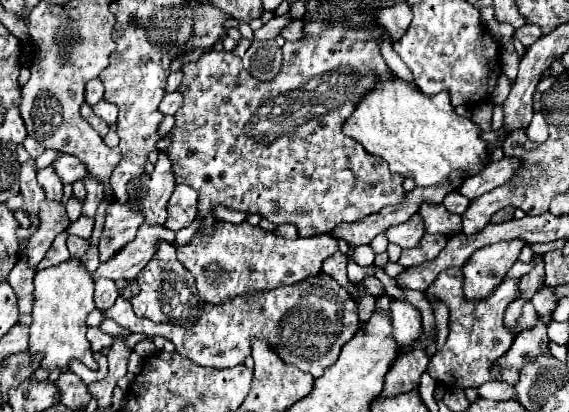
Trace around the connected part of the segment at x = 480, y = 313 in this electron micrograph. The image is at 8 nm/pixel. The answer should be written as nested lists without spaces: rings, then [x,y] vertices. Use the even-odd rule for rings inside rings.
[[[531,260],[529,264],[515,262],[513,268],[503,278],[503,282],[499,284],[499,288],[495,292],[491,292],[491,296],[487,296],[487,300],[473,300],[473,302],[467,302],[467,298],[463,296],[461,268],[447,268],[435,278],[431,288],[425,290],[425,296],[429,302],[441,300],[449,308],[449,336],[447,336],[445,344],[431,356],[429,368],[427,368],[429,376],[435,382],[439,382],[451,390],[451,388],[479,388],[481,384],[493,380],[491,370],[493,370],[495,362],[511,348],[515,336],[523,330],[535,328],[535,324],[537,324],[539,316],[537,316],[535,308],[531,306],[531,302],[527,302],[523,306],[521,318],[517,320],[517,324],[513,328],[505,326],[505,322],[503,322],[507,304],[511,304],[513,300],[519,298],[519,278],[523,274],[527,274],[533,266],[535,266],[535,260]]]

